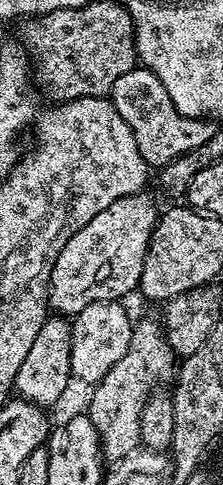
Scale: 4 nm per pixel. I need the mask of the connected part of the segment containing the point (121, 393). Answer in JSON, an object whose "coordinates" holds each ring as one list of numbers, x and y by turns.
{"coordinates":[[144,319,135,324,130,337,130,349,122,356,122,361,102,377,91,388,92,396,88,399,86,414,88,420,98,429,100,447,104,450,105,460,124,459,141,446,140,422,142,409,148,396,153,394,156,382,172,367,174,356,170,345,164,339,164,328,159,322]]}

